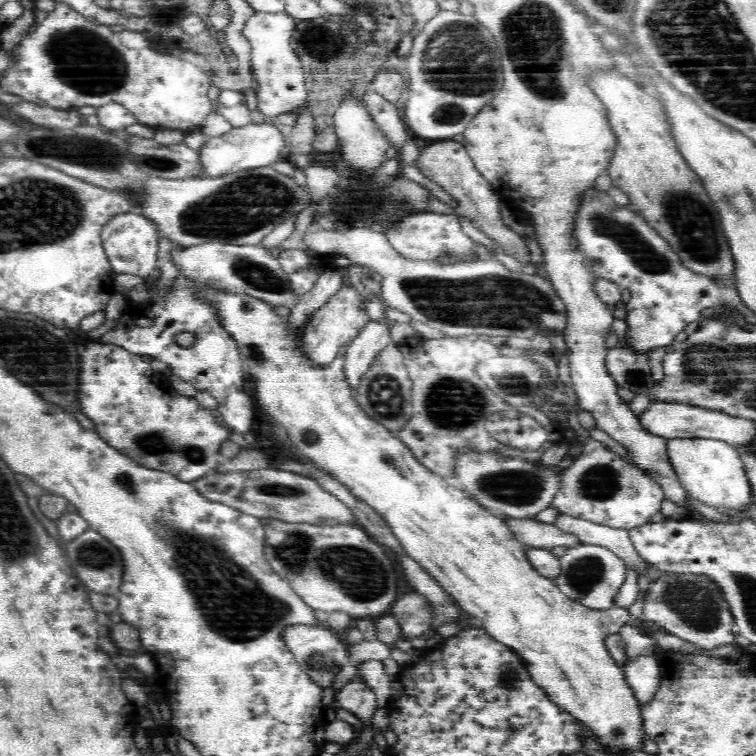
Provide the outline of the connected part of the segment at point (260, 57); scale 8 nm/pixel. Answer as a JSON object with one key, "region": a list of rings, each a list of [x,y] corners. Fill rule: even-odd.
{"region":[[[254,11],[243,24],[243,35],[251,44],[250,75],[258,84],[256,102],[259,111],[267,119],[273,119],[283,112],[293,112],[307,102],[309,77],[305,75],[305,64],[297,49],[293,47],[293,34],[297,30],[299,19],[290,13]]]}

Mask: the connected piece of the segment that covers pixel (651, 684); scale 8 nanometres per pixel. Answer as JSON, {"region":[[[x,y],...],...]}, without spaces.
{"region":[[[636,654],[623,666],[629,683],[636,689],[641,705],[650,700],[651,693],[658,688],[659,666],[653,654]]]}

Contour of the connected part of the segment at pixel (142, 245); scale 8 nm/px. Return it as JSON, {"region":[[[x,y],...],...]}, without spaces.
{"region":[[[130,209],[114,212],[114,216],[110,216],[110,220],[107,220],[101,237],[115,273],[118,275],[127,273],[143,278],[148,275],[157,265],[159,234],[160,224],[153,217],[146,216],[145,213]]]}

